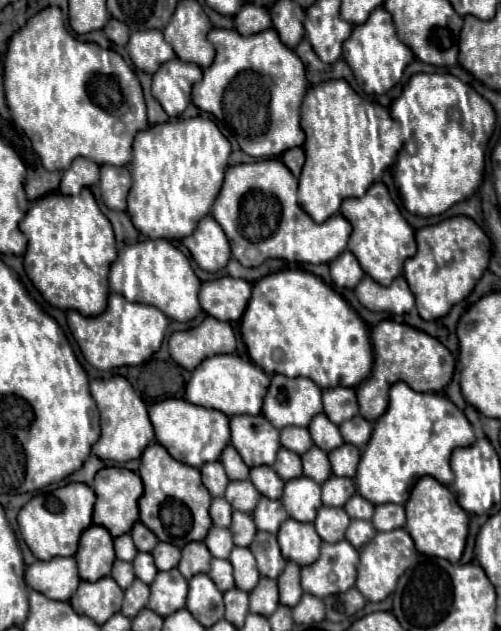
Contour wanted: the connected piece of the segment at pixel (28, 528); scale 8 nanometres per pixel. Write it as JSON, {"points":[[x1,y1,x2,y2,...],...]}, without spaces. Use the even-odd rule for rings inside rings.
{"points":[[71,482,51,492,37,494,21,508,17,516,21,536,35,554,35,558,39,560,49,560,55,556,73,556,77,552,81,532,91,526,93,506,95,506,95,492,81,482]]}

